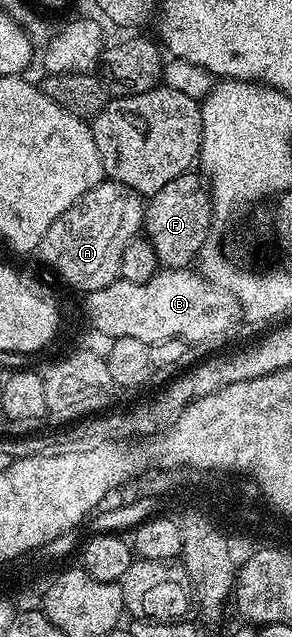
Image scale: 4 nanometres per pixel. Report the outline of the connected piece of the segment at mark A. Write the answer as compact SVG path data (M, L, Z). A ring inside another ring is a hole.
M98 182L81 200L53 220L39 242L37 257L75 290L90 292L105 288L119 278L121 252L125 252L125 244L143 230L144 213L145 202L137 191L120 182Z

